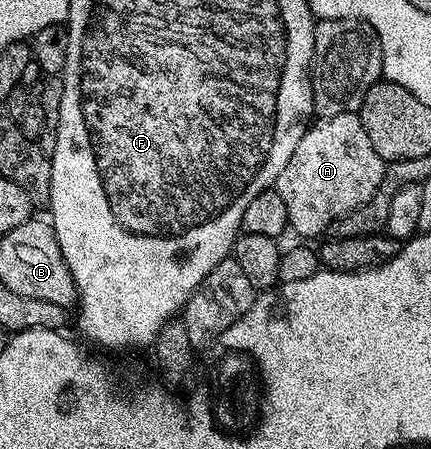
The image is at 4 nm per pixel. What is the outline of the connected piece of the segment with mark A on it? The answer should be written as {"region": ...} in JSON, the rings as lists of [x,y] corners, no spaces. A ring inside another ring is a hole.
{"region":[[[358,113],[329,116],[308,125],[305,136],[297,140],[297,148],[293,148],[293,156],[289,156],[289,164],[281,168],[281,176],[277,176],[273,188],[285,204],[288,227],[303,237],[300,239],[315,240],[311,238],[318,234],[326,235],[337,219],[361,208],[374,194],[380,193],[384,169],[384,160],[377,156],[377,152],[373,152],[373,144],[369,144],[369,132],[365,132]]]}

